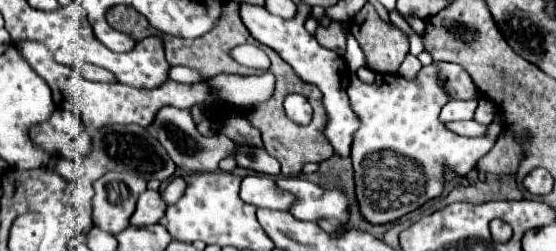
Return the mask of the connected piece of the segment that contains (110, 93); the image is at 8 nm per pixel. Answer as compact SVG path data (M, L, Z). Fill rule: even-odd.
M18 42L16 44L22 52L22 56L28 60L28 64L48 82L48 86L54 92L54 102L60 106L64 100L72 100L82 114L82 120L90 132L104 128L106 124L138 124L138 126L150 126L154 122L154 116L164 106L174 106L188 110L194 104L206 102L210 88L206 82L202 84L180 84L174 80L166 80L160 88L154 90L138 90L124 84L98 84L86 80L78 70L70 66L62 66L52 56L50 48L40 42Z

